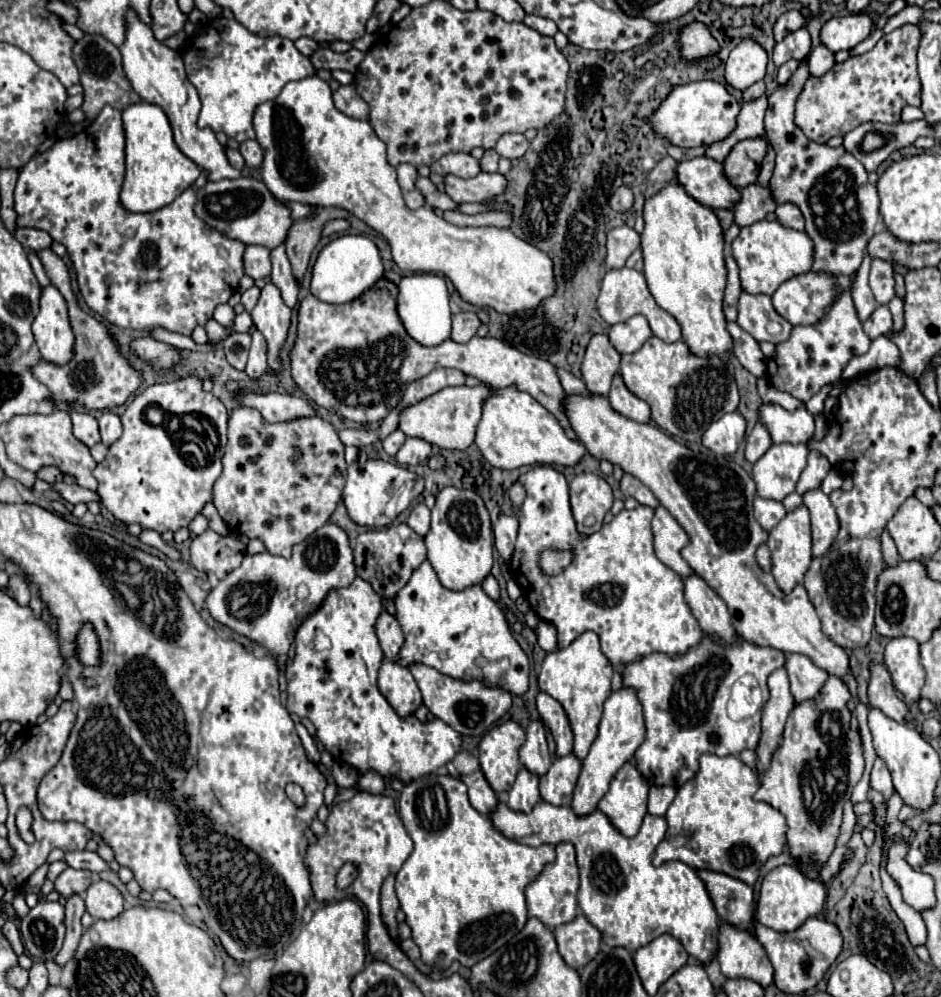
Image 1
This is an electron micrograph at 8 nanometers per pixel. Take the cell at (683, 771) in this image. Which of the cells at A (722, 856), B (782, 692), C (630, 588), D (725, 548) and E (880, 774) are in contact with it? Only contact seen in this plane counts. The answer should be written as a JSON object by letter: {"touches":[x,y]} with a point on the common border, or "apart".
{"A":{"touches":[699,765]},"B":{"touches":[767,679]},"C":{"touches":[665,653]},"D":{"touches":[763,646]},"E":"apart"}

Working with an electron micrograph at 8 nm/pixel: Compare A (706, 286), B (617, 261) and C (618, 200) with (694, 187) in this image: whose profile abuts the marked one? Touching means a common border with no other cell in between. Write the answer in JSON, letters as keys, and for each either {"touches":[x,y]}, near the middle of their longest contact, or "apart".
{"A":{"touches":[693,196]},"B":"apart","C":"apart"}

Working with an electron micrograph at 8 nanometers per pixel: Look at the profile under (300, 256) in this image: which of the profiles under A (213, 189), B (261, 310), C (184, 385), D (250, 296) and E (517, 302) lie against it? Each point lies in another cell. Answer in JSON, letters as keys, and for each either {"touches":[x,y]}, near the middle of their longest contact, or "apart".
{"A":{"touches":[288,231]},"B":"apart","C":"apart","D":"apart","E":{"touches":[334,207]}}

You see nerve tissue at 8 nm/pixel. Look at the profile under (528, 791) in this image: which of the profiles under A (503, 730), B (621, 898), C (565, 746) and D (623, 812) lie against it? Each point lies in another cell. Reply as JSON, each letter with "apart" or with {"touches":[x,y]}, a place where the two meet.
{"A":{"touches":[514,780]},"B":{"touches":[518,810]},"C":"apart","D":"apart"}

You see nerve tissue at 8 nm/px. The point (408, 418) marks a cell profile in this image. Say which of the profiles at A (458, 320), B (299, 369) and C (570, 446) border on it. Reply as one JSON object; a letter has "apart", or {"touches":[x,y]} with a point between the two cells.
{"A":"apart","B":{"touches":[488,385]},"C":{"touches":[481,417]}}

